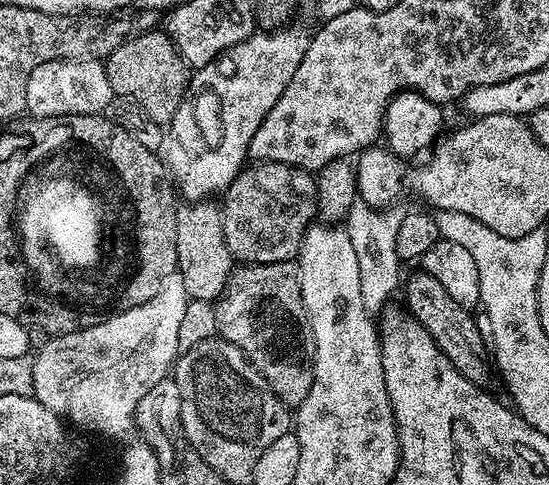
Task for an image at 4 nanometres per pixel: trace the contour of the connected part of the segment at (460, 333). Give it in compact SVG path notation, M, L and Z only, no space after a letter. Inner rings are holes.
M416 269L416 274L406 275L405 281L401 286L401 295L407 301L406 313L414 318L416 322L421 324L421 328L425 328L425 332L429 332L429 336L433 340L433 344L437 344L437 348L449 360L449 364L453 364L453 368L457 368L457 372L461 372L461 376L465 376L465 380L472 382L474 386L486 387L487 383L487 362L489 366L489 352L483 348L485 346L485 334L475 327L475 314L470 310L466 310L457 304L457 300L453 300L453 296L449 296L449 292L445 292L445 288L437 280L437 276L433 276L428 270Z

